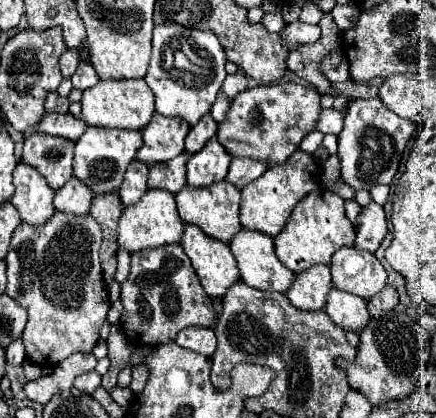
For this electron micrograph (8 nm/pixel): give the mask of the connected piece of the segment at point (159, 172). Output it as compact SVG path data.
M182 151L178 157L150 167L148 187L178 193L186 185L186 161L188 161L188 157L190 155L186 151Z

